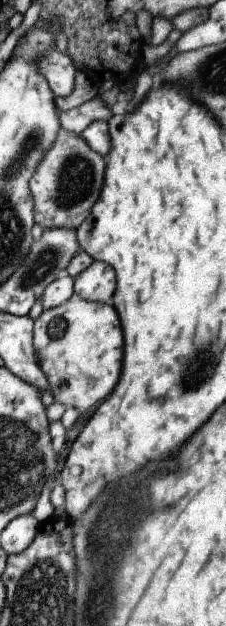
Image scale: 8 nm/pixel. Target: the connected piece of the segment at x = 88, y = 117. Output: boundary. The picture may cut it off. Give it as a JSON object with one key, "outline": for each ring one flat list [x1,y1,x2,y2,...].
{"outline":[[99,96,69,111,59,108,57,110,58,121,62,128,78,135,81,135,92,122,108,120,112,115,111,109]]}

